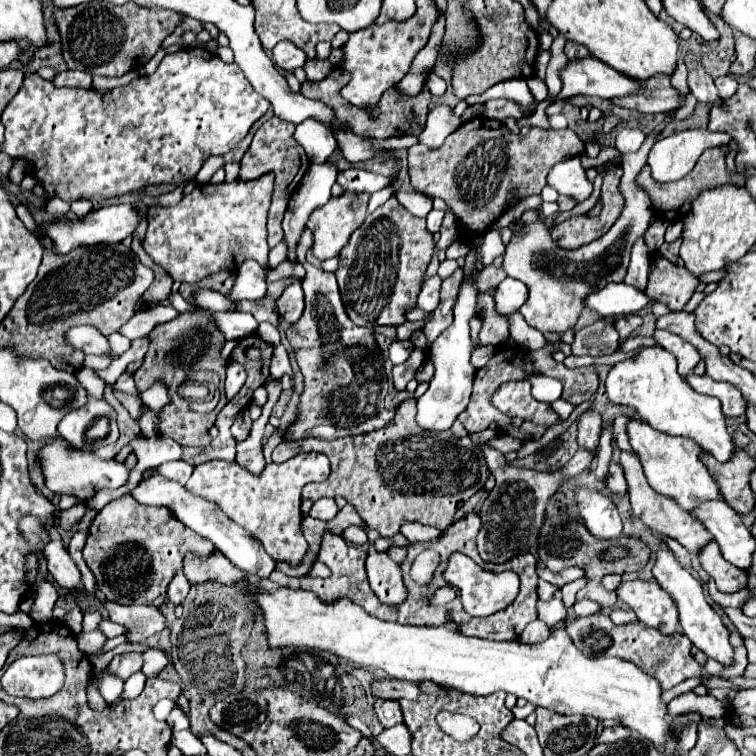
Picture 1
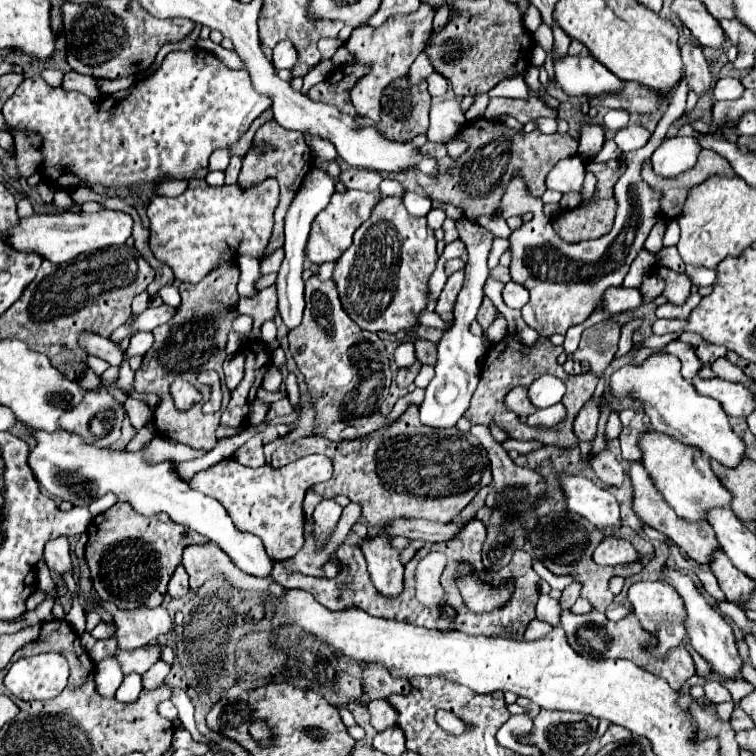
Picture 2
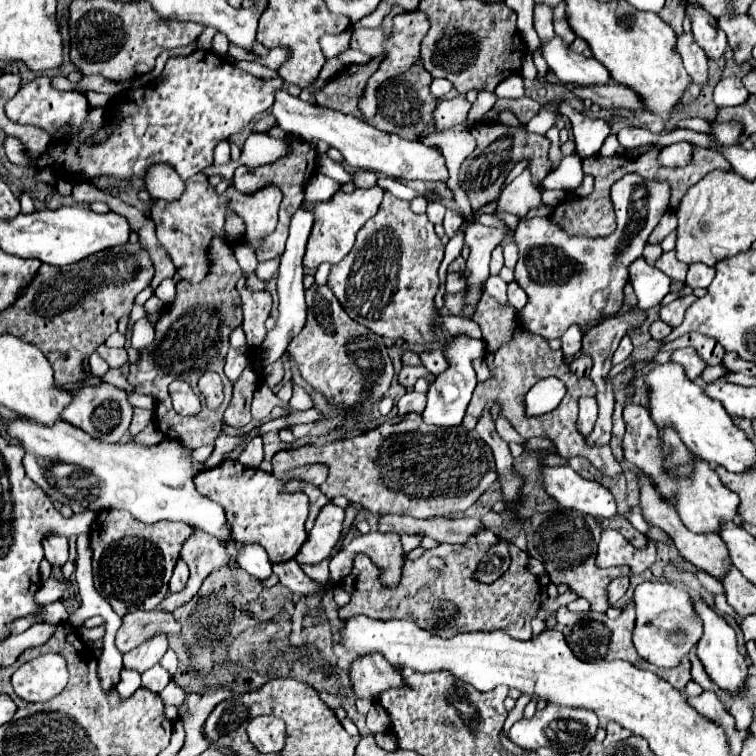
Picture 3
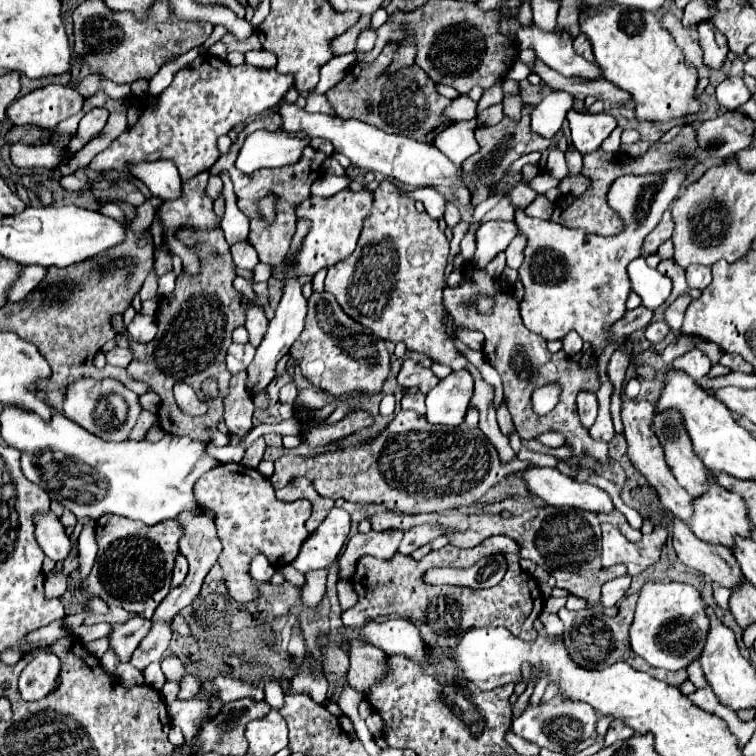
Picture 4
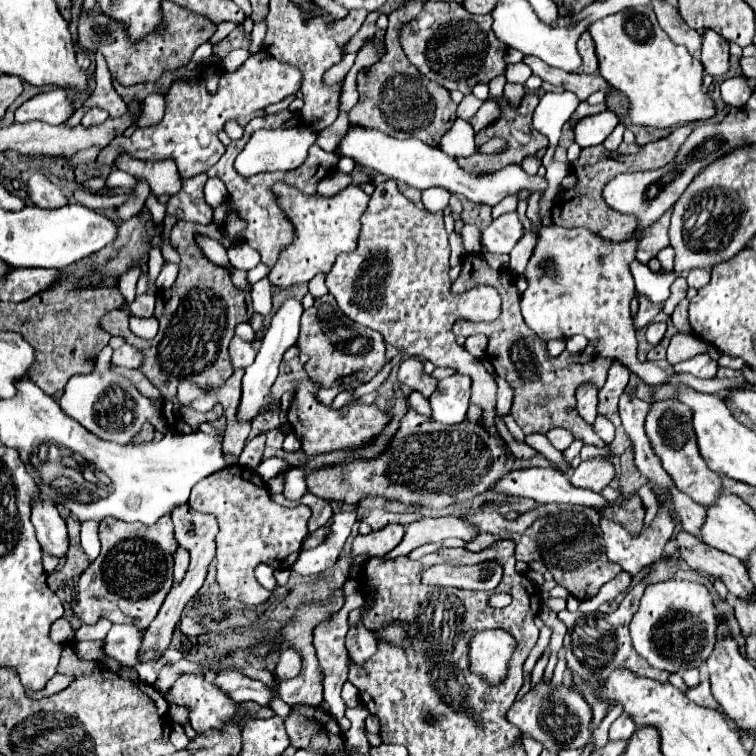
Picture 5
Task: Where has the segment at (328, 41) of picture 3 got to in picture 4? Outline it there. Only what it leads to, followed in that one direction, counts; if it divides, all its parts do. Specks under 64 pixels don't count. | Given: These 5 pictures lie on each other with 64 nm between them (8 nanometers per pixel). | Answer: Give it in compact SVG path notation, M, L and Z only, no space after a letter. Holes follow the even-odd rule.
M364 16L364 18L360 18L352 28L348 28L344 34L332 38L330 44L328 44L330 50L332 50L332 54L334 54L334 56L340 56L340 54L350 54L350 52L354 52L356 36L358 36L360 30L368 28L368 24L370 24L370 16Z

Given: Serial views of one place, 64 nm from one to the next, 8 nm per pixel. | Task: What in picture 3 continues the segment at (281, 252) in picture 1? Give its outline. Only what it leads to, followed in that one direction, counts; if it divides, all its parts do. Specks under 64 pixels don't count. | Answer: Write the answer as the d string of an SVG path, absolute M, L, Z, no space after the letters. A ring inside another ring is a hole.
M272 258L272 260L268 260L268 262L262 262L262 264L258 264L258 268L256 268L256 276L262 280L262 278L272 278L274 274L276 274L276 266L280 264L280 258Z

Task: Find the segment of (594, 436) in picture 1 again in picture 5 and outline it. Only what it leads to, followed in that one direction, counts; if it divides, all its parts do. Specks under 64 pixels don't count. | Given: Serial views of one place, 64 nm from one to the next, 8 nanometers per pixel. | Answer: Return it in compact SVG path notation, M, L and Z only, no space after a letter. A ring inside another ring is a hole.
M582 384L576 392L576 400L578 400L578 404L576 404L578 414L588 424L592 424L598 414L598 390L592 388L592 384Z

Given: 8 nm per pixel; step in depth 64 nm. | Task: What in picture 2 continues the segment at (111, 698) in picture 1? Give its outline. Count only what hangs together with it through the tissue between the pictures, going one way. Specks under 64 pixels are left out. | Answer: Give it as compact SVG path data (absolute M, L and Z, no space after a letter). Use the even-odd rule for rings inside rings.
M114 654L104 658L96 666L96 690L100 692L102 698L114 698L118 686L122 684L122 678L124 674L120 672L120 666L116 664Z

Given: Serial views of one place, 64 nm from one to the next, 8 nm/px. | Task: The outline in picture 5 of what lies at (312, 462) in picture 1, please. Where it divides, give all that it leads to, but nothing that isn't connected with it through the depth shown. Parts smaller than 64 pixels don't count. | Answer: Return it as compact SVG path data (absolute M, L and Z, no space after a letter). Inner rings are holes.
M228 466L200 480L192 488L190 506L216 516L220 526L216 536L216 580L228 598L244 604L260 604L268 600L270 592L254 578L256 564L264 562L276 570L290 568L300 554L304 538L308 536L306 522L312 514L304 504L296 508L276 504L264 480L242 466Z

